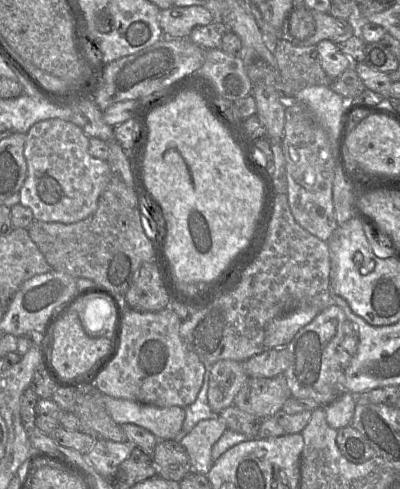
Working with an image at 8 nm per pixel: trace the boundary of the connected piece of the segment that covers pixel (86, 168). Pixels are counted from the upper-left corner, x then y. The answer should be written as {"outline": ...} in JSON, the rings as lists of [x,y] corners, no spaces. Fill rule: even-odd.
{"outline":[[[59,118],[40,121],[28,130],[24,148],[27,176],[18,194],[19,203],[31,209],[35,220],[71,224],[96,211],[112,171],[107,160],[90,155],[89,141],[79,126]]]}

